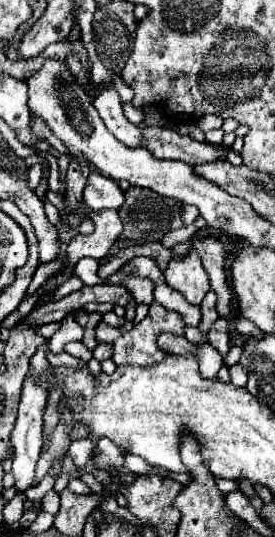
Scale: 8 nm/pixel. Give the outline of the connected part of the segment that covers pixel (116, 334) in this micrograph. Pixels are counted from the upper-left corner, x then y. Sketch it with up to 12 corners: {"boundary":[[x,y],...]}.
{"boundary":[[158,303],[120,335],[100,323],[96,339],[112,343],[116,365],[154,365],[166,357],[156,345],[162,331],[184,335],[186,323]]}

